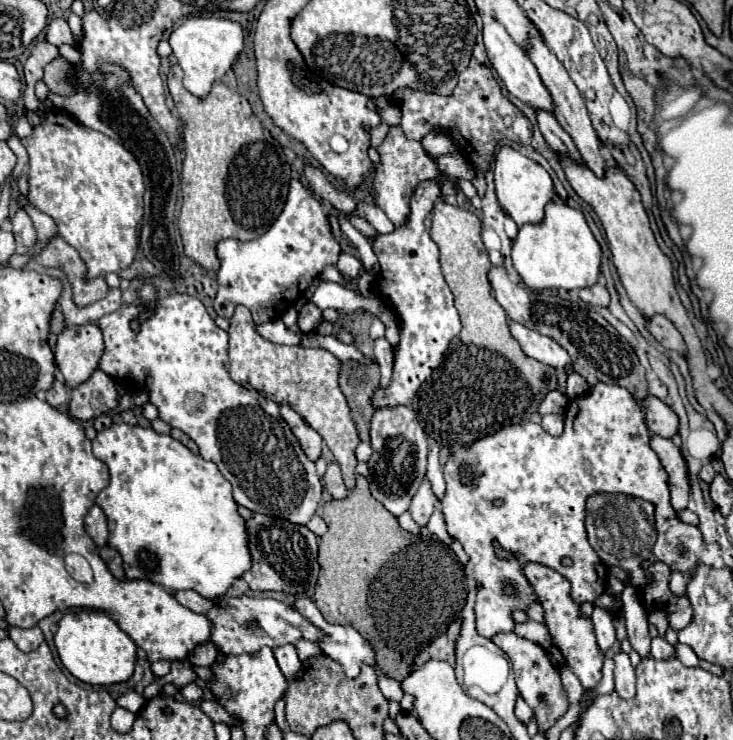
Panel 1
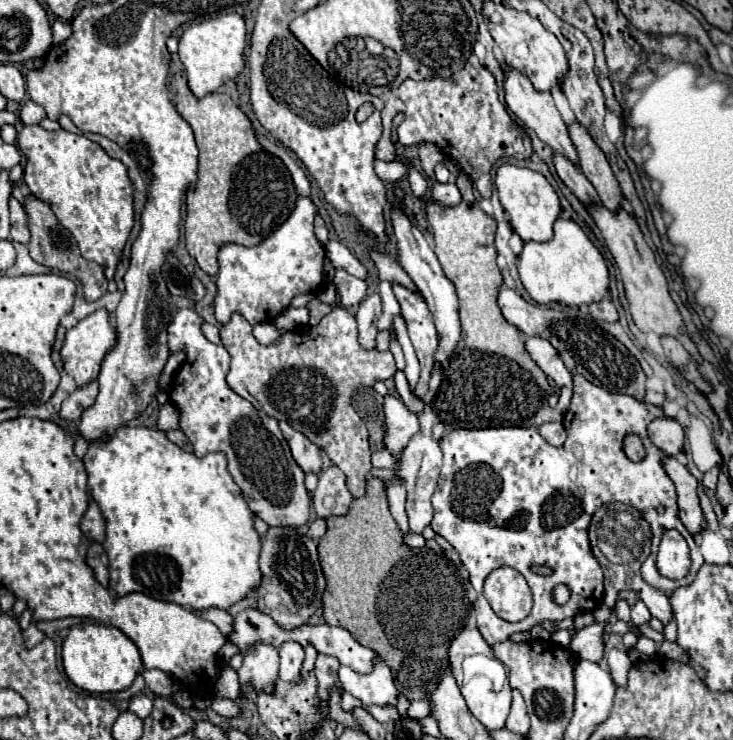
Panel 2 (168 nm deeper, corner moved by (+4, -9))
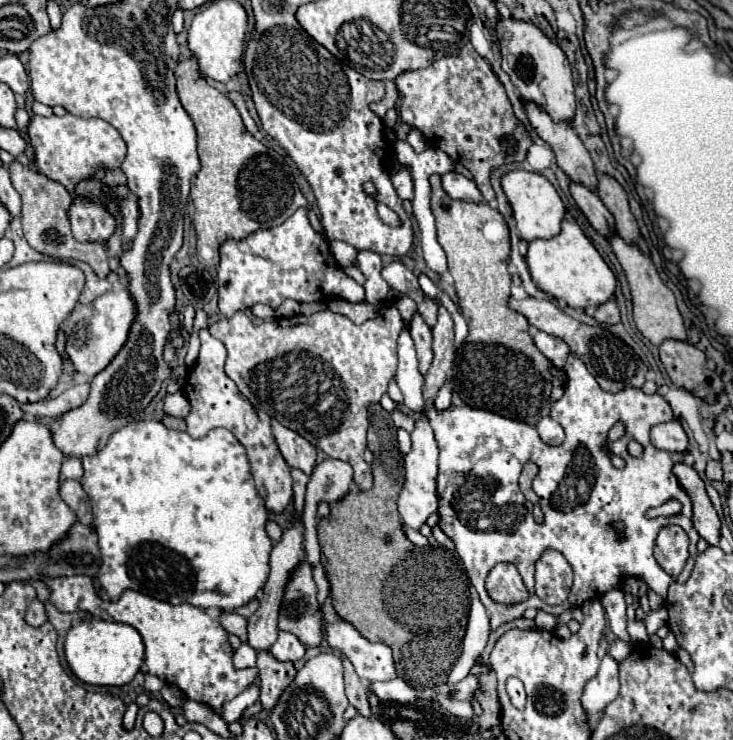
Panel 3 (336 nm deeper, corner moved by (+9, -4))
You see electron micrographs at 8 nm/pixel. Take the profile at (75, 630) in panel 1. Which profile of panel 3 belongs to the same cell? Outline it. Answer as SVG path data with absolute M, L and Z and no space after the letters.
M103 619L81 621L73 625L65 639L65 659L69 669L83 683L89 685L125 685L129 683L143 663L141 635L125 623L109 623Z

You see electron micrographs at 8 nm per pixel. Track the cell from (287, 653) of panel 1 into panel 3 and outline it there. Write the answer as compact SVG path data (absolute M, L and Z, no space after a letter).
M279 631L279 639L275 641L275 645L269 651L279 661L295 661L295 659L301 659L303 657L305 647L301 645L301 641L293 633Z

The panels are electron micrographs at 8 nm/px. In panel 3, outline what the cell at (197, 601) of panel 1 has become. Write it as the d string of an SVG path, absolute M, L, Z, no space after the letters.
M221 613L219 623L223 625L223 629L225 629L227 633L237 635L243 643L247 641L247 629L245 629L247 621L245 621L241 615L237 615L237 613Z

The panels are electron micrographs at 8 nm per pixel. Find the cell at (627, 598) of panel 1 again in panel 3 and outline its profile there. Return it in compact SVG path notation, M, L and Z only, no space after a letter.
M661 607L661 609L657 609L657 611L651 611L651 613L647 615L647 619L645 619L645 627L647 627L649 637L655 635L655 631L657 631L661 625L665 625L665 621L667 621L667 609L665 609L665 607Z

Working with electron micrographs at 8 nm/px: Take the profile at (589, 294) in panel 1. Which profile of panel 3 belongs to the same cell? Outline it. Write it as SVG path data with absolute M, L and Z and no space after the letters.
M609 299L607 303L599 305L597 311L595 311L595 319L597 319L599 323L609 323L609 325L619 323L619 309L617 309L617 305L615 305L615 299Z

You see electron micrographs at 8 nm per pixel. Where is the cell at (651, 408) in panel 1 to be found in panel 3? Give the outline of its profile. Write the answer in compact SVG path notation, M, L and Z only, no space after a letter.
M677 419L651 427L651 443L663 451L687 451L687 435Z

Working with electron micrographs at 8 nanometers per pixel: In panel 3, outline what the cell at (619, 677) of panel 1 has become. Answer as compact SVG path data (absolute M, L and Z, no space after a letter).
M619 639L613 641L611 647L609 647L609 655L611 655L615 661L623 661L623 659L629 655L629 651L631 651L629 645L627 645L625 641L619 641Z

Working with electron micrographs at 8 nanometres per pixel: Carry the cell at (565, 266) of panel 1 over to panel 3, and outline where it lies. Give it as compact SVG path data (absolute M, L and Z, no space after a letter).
M567 217L561 223L561 233L553 239L533 239L527 247L525 255L529 275L537 289L545 291L555 299L563 299L573 309L597 307L613 297L615 293L615 275L593 247L593 243L585 237L575 219Z

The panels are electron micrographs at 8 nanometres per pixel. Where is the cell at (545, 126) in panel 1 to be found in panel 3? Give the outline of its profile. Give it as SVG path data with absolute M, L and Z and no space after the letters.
M569 183L569 191L597 233L607 237L611 231L615 231L613 215L607 211L605 203L599 199L595 191L583 187L581 183Z

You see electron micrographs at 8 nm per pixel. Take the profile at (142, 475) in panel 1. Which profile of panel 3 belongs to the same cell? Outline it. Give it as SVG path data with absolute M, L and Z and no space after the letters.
M131 421L131 423L127 423L127 427L121 427L119 431L115 431L109 437L103 451L83 457L83 469L85 469L85 473L81 477L81 485L83 485L83 489L89 495L91 505L93 505L93 515L95 515L93 527L95 527L95 533L99 535L99 549L101 549L101 557L103 557L103 563L101 563L97 577L99 577L99 583L103 585L103 589L107 591L111 601L117 601L123 591L133 589L133 591L141 591L145 595L151 595L159 601L167 601L167 603L175 603L175 605L177 603L191 603L191 605L201 607L201 609L217 607L221 611L233 611L233 609L249 603L251 599L255 599L257 591L263 589L267 575L269 575L269 553L271 553L271 539L265 533L267 509L265 509L265 503L253 485L253 477L249 471L249 461L247 461L245 449L235 439L235 435L231 431L213 429L203 439L191 439L183 431L167 429L161 421Z

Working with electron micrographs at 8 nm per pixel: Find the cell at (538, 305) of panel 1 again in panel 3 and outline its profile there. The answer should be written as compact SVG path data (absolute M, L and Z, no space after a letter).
M511 297L509 307L513 311L521 313L529 321L529 325L537 327L539 331L545 331L549 335L555 335L557 339L563 339L571 347L571 353L579 355L579 359L583 359L585 367L591 371L591 375L597 379L597 383L603 391L617 393L625 387L643 387L645 373L647 373L645 363L639 359L639 355L627 343L623 343L609 329L605 329L601 325L585 325L585 323L569 317L567 313L563 313L551 301L539 301L533 297L527 297L521 301Z

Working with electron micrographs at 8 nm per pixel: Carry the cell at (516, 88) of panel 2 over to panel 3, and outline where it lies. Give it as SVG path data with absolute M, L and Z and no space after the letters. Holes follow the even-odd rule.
M523 103L523 111L527 113L527 119L531 127L537 131L537 135L551 145L559 167L569 175L571 181L581 183L595 191L597 177L595 177L595 165L583 147L581 139L573 131L569 123L555 123L547 111L539 111L535 103ZM585 157L585 167L583 167Z

